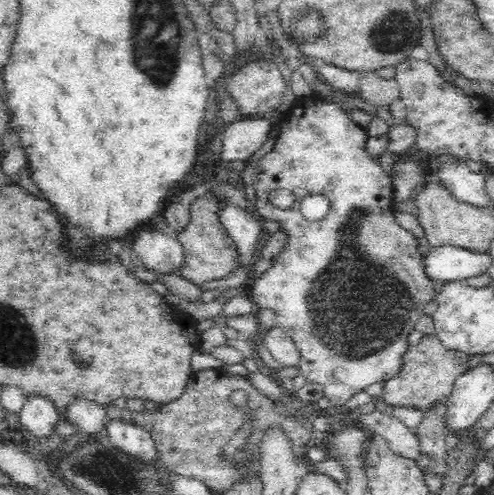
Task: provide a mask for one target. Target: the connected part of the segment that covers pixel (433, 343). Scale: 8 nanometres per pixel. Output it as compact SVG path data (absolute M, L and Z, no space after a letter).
M436 333L424 335L418 344L407 346L397 375L383 382L381 399L394 407L411 407L425 413L434 403L446 402L455 380L468 369L468 355L444 347Z

